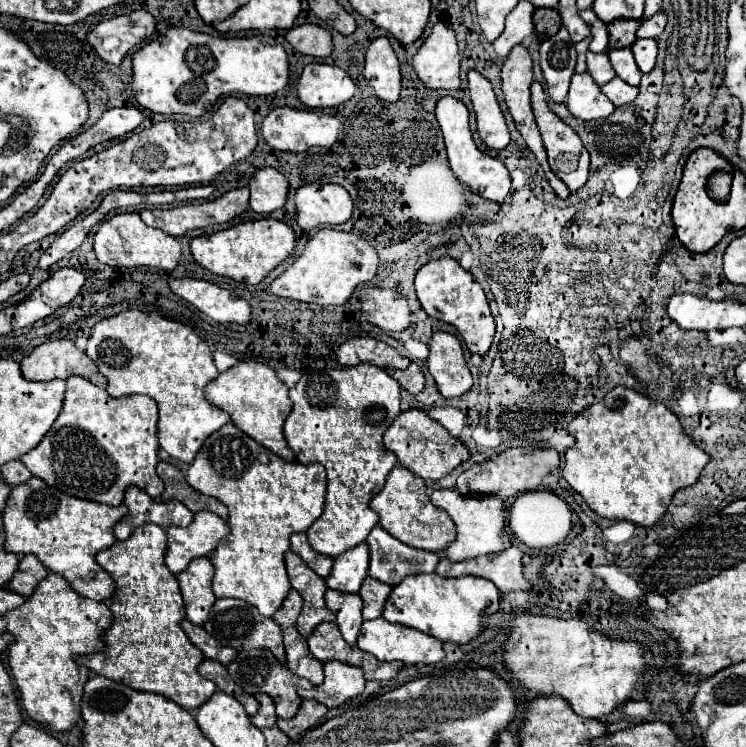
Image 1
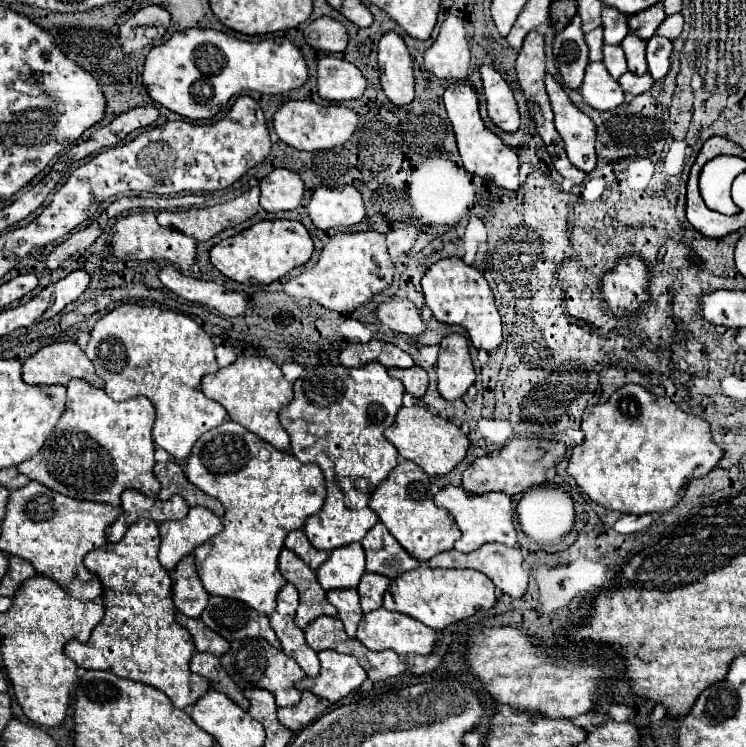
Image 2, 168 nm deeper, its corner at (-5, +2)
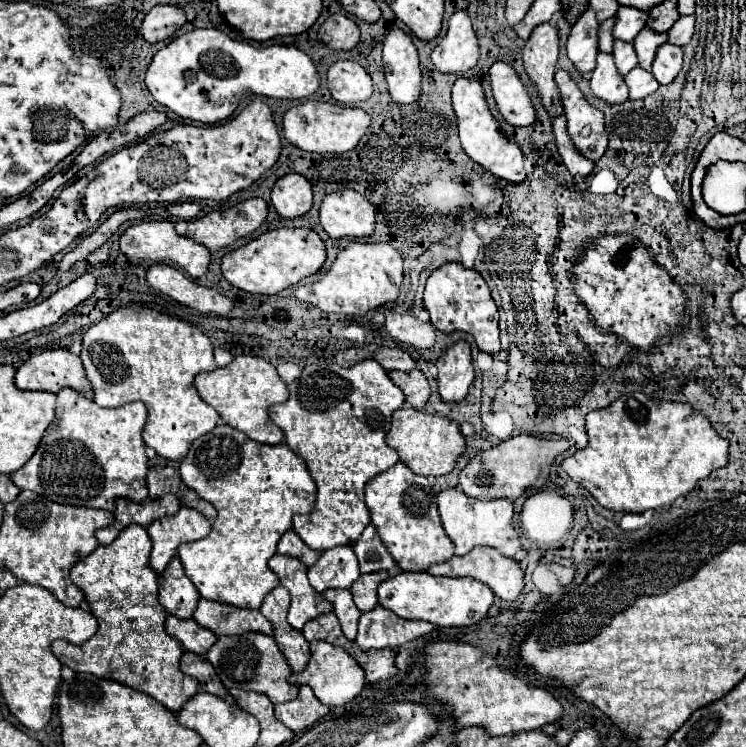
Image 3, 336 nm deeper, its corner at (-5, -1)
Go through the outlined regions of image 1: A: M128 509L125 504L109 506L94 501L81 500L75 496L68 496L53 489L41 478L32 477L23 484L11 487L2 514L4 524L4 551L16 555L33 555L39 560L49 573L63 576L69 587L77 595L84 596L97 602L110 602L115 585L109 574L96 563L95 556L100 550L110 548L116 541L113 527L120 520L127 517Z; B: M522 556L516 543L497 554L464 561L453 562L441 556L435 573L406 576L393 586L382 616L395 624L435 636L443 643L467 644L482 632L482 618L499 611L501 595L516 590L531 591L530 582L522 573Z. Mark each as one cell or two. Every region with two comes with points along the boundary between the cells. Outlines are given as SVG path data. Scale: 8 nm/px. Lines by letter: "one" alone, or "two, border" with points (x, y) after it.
A: one
B: two, border (434, 573), (445, 576), (473, 574), (485, 577), (492, 582), (501, 594)

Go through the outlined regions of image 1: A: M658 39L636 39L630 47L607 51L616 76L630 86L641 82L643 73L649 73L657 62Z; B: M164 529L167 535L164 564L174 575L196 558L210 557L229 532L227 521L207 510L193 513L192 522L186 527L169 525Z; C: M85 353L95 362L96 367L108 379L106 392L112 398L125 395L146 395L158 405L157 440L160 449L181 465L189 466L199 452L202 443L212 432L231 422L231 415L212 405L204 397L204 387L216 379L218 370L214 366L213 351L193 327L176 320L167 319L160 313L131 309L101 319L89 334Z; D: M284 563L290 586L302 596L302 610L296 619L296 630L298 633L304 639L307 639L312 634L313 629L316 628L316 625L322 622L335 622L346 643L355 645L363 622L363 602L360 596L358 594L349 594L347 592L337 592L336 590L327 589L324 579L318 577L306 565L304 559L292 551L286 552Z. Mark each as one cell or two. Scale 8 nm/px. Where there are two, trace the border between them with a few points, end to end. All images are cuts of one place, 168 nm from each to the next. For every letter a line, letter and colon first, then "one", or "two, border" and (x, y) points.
A: two, border (629, 47), (637, 68), (642, 73)
B: one
C: one
D: two, border (326, 588), (324, 603), (334, 615), (335, 621)

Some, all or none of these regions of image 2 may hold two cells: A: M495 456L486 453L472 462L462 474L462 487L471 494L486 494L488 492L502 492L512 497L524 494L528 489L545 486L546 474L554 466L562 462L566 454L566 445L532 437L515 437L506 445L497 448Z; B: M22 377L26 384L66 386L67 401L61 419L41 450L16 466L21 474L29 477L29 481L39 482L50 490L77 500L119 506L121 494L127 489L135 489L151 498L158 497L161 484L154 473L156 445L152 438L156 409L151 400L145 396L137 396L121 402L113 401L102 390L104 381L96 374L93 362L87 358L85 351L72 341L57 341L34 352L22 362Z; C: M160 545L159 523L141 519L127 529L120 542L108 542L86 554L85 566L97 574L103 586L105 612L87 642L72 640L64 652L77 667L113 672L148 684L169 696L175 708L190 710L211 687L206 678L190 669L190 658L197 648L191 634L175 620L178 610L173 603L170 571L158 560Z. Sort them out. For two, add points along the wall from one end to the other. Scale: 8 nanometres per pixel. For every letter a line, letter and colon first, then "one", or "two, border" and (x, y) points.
A: one
B: two, border (66, 385), (72, 378), (79, 377), (102, 388)
C: one

